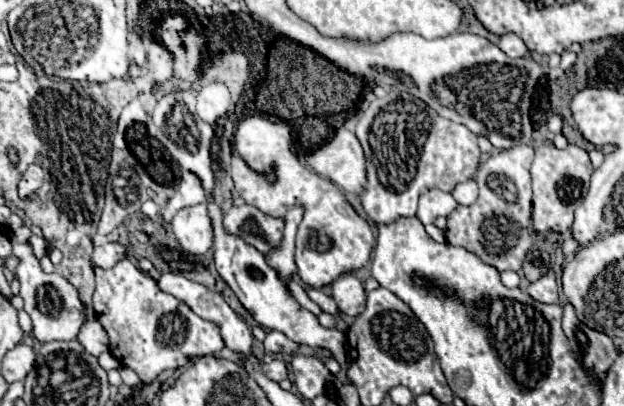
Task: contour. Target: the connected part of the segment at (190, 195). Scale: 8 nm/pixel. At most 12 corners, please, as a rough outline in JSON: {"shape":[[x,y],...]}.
{"shape":[[184,171],[176,193],[166,201],[166,223],[188,205],[204,203],[196,175]]}

